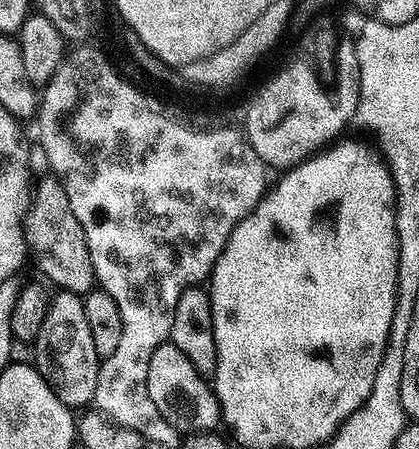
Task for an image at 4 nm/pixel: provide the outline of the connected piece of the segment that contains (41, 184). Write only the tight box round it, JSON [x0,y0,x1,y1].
[25,176,97,296]

